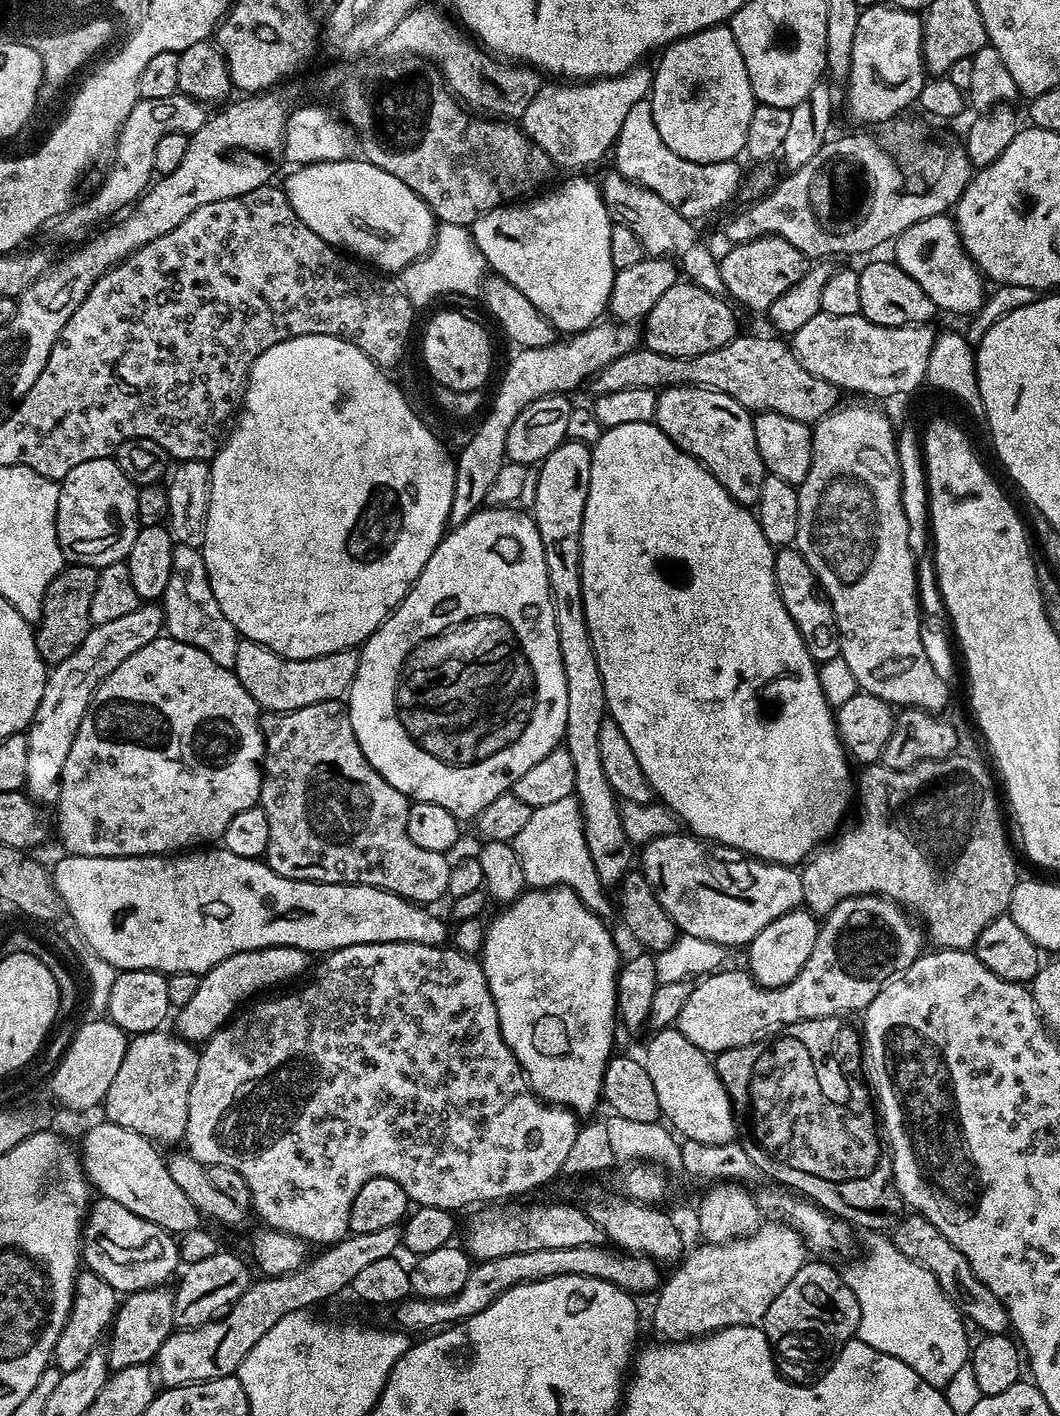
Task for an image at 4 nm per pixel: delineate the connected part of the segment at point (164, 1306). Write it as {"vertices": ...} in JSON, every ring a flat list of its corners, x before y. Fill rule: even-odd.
{"vertices":[[168,1286,144,1288,141,1292,129,1292,119,1301,116,1315,107,1337,108,1367,112,1370,148,1364,153,1361,162,1342,174,1331,174,1292]]}

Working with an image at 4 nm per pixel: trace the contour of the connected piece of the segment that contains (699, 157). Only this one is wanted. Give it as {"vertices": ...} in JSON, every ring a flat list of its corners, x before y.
{"vertices":[[731,27,691,32,673,40,659,56,660,69,655,69,650,99,654,126,658,126,662,142,690,162,713,164,736,160,744,152,750,114,754,114,757,103]]}

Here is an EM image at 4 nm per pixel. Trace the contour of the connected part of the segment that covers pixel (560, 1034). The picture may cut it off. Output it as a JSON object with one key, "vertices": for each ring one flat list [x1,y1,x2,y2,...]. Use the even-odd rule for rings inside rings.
{"vertices":[[549,886,543,890,525,890,507,905,505,912,500,912,491,921,487,921,484,929,484,947,482,949,482,967,484,977,488,983,488,989,494,1000,494,1006,498,1012,500,1033,506,1042,506,1046,514,1054,514,1058,520,1064,520,1071,533,1096,537,1100,549,1105,567,1108,573,1114,580,1112,592,1112,602,1100,604,1078,608,1075,608,1061,614,1055,612,1039,618,1031,616,979,620,975,622,967,622,955,616,949,616,940,612,932,603,924,601,917,583,904,582,898,572,888,563,886]]}

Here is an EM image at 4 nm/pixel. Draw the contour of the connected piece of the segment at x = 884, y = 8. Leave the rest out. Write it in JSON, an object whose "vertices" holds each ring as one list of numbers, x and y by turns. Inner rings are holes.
{"vertices":[[873,3,872,7,865,8,858,18,858,30,854,30,852,37,852,53,850,54,850,66,848,67,848,75,846,83,848,83,848,112,856,120,861,120,864,124,880,124,883,120,890,120,898,115,903,108,908,108,917,103,920,98,920,91,926,82,926,69,924,66,924,55,922,54,922,42,924,41,924,25,921,17,914,12,907,12,901,8,894,8,887,3]]}

